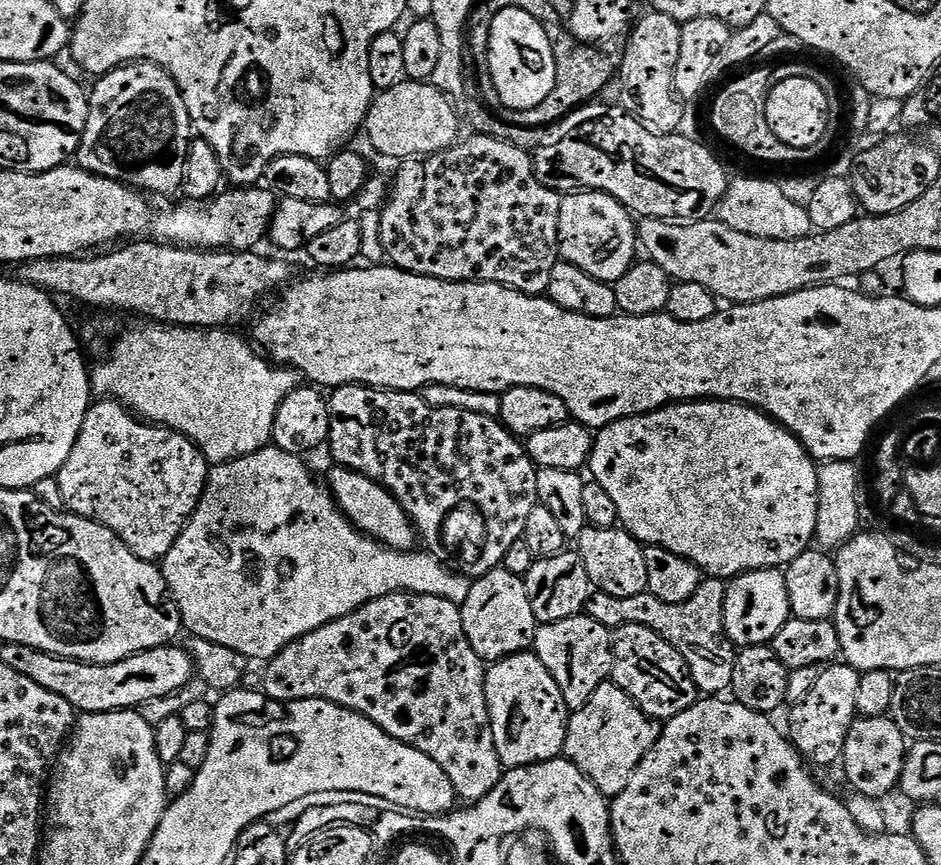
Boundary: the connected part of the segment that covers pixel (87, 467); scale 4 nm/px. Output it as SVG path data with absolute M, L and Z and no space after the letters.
M100 398L89 407L86 418L82 422L82 430L76 439L74 450L70 450L70 458L66 458L66 462L60 468L54 477L54 485L60 491L60 500L67 511L73 512L76 516L85 516L88 520L94 520L96 523L106 526L111 532L124 543L135 556L143 560L153 562L163 561L165 554L174 546L174 542L178 542L178 538L182 534L184 525L188 519L194 514L194 510L200 501L200 495L204 493L204 487L208 481L210 465L204 455L196 447L193 440L189 440L180 432L174 431L172 428L161 428L159 424L150 424L137 418L123 404L111 399Z

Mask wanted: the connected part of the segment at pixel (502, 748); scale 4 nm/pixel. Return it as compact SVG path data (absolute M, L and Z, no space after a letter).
M531 651L520 652L516 656L507 656L504 660L495 661L487 669L484 689L490 722L494 730L494 746L498 750L500 763L505 769L521 768L538 762L554 760L563 753L570 709L562 698L562 690L558 682L550 678L550 670L542 666L542 662L535 654Z

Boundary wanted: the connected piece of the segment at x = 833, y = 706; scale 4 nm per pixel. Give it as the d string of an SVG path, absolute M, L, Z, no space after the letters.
M833 662L821 671L810 694L791 705L792 717L788 720L786 732L796 751L809 765L832 764L835 760L837 763L843 757L846 734L850 734L850 726L858 718L856 698L860 678L861 673L847 662Z

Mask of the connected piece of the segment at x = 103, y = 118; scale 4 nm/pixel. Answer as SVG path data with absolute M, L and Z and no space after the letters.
M137 62L99 77L90 88L86 130L74 160L86 172L117 180L141 194L180 192L190 143L188 111L180 88L165 68Z

